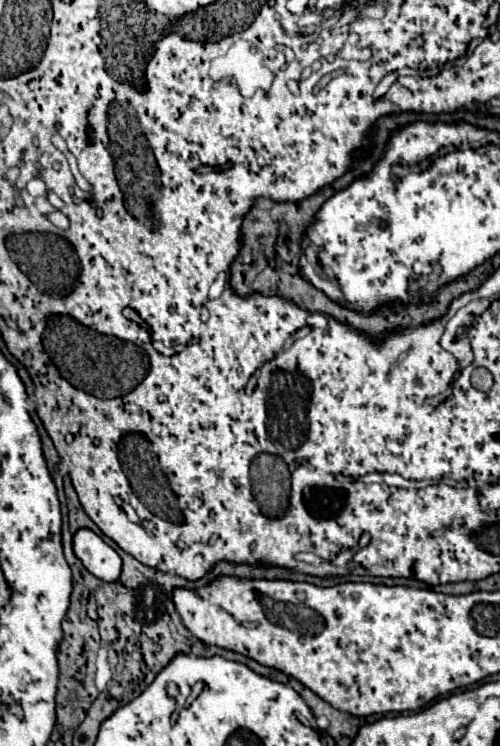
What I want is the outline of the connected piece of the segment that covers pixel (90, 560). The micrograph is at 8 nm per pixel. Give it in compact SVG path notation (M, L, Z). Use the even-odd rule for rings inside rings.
M80 529L74 535L74 553L84 563L84 567L100 581L112 583L120 577L120 555L108 543L104 543L104 539L98 537L94 531Z

